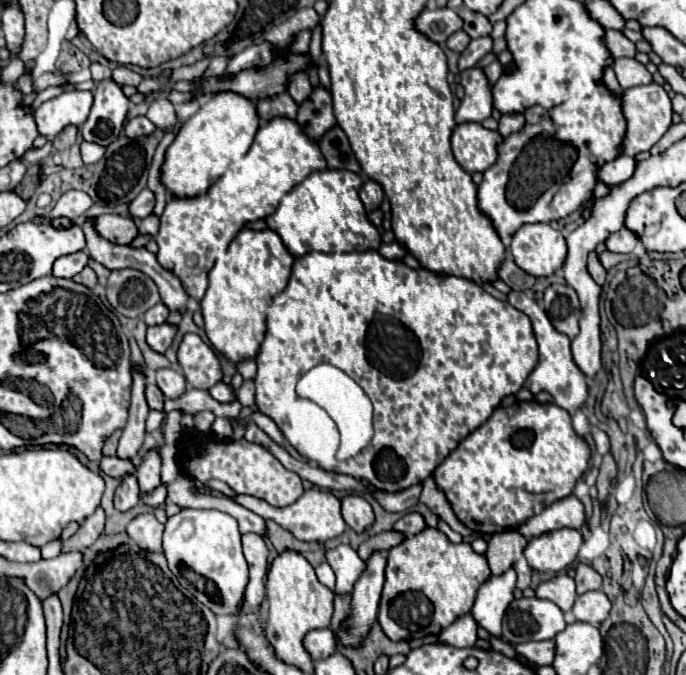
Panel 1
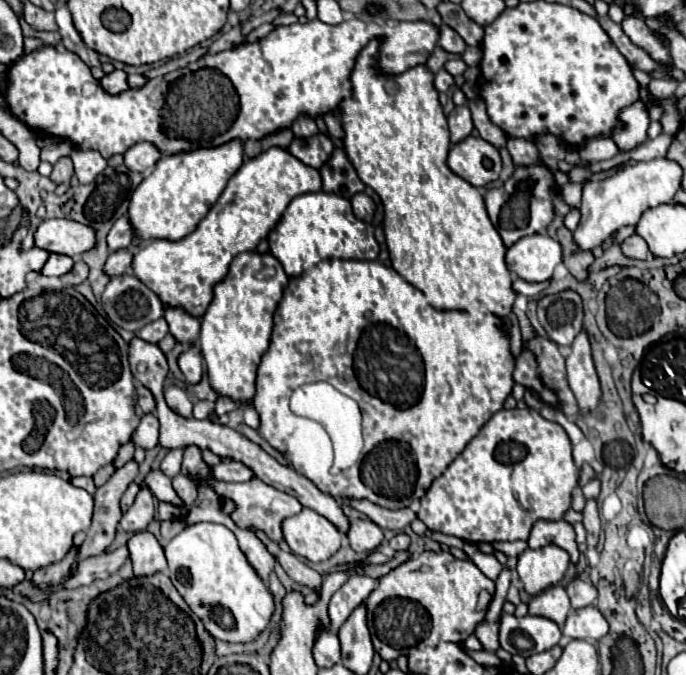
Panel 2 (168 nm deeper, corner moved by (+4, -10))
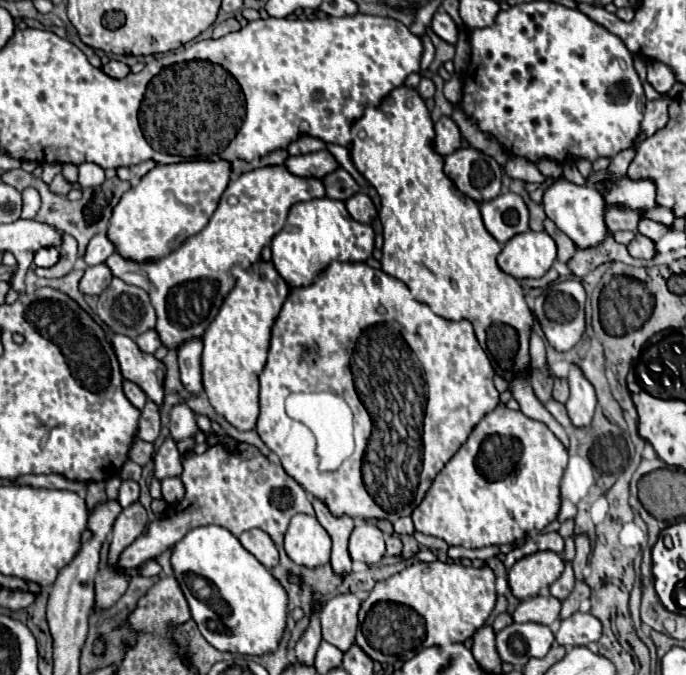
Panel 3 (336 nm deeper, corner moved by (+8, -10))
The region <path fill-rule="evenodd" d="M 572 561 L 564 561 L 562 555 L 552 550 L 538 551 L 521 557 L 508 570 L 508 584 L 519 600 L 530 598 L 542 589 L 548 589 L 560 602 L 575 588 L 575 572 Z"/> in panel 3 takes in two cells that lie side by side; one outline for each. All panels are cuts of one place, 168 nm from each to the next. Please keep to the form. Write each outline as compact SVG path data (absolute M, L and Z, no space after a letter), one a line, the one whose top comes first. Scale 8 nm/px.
M552 550L538 551L521 557L508 570L508 584L519 600L548 589L564 570L562 555Z
M564 561L564 570L561 576L549 587L550 594L555 596L560 602L563 602L571 594L573 588L575 588L575 572L572 566L572 561Z

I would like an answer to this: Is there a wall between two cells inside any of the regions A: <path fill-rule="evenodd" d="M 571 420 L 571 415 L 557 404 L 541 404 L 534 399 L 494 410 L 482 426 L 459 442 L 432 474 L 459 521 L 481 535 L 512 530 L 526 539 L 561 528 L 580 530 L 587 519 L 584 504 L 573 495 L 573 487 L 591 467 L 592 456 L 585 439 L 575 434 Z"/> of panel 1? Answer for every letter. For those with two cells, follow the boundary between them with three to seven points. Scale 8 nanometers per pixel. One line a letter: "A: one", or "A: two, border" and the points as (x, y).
A: two, border (572, 493), (547, 505), (541, 511), (520, 523), (514, 530)

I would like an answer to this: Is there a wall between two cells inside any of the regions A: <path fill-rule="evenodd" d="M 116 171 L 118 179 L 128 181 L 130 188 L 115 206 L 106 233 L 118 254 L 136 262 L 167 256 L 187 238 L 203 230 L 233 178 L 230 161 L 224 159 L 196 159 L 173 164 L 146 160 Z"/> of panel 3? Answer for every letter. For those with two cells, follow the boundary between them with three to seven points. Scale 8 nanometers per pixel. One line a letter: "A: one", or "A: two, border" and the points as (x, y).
A: two, border (156, 164), (136, 183), (130, 186)

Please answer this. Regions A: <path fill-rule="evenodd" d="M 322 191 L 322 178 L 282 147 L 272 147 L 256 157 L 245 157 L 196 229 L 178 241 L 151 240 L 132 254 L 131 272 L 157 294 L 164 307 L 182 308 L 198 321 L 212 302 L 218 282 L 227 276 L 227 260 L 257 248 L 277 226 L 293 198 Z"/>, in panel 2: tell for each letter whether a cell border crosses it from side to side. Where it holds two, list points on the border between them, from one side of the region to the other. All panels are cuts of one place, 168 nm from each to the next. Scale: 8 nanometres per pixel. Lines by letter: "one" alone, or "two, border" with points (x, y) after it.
A: one

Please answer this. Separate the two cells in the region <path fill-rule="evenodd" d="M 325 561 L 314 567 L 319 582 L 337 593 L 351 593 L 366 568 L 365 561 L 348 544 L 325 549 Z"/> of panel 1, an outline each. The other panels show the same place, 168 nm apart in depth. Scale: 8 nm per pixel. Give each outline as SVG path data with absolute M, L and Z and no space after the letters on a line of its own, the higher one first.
M339 544L331 549L325 549L324 558L337 577L334 591L351 593L355 581L366 568L365 561L348 544Z
M324 561L322 564L319 564L318 566L314 567L315 569L315 575L317 576L319 582L326 585L327 588L330 588L330 590L334 591L336 586L336 576L335 572L333 572L332 568L327 564L326 561Z

